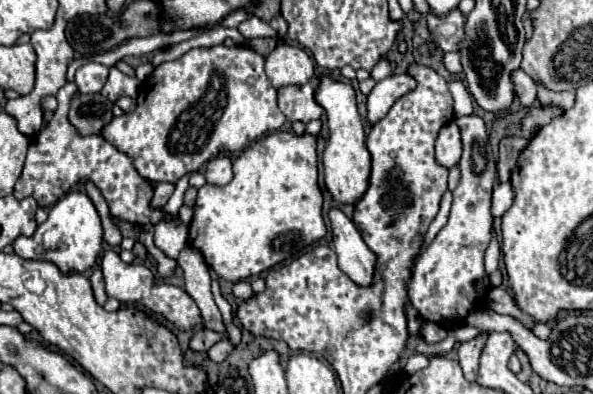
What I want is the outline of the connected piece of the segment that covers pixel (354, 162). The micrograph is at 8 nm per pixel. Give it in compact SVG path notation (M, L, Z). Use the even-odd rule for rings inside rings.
M320 73L314 99L326 111L328 131L330 131L330 137L322 155L326 189L332 193L336 201L356 203L356 197L360 197L360 193L364 193L364 189L368 187L368 169L370 169L370 153L366 149L364 125L356 109L356 91L350 83L336 81L330 73Z

